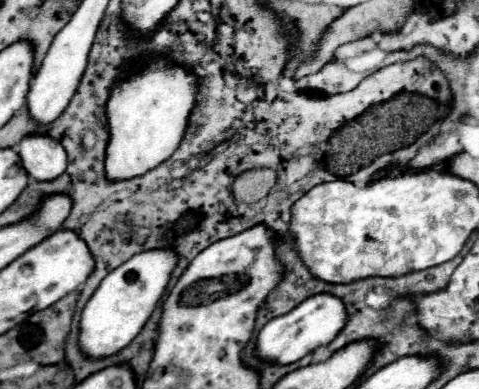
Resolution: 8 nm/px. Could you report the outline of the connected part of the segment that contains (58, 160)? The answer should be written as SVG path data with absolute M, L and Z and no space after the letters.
M26 136L16 146L16 152L22 168L36 182L54 180L66 170L66 150L48 136Z

